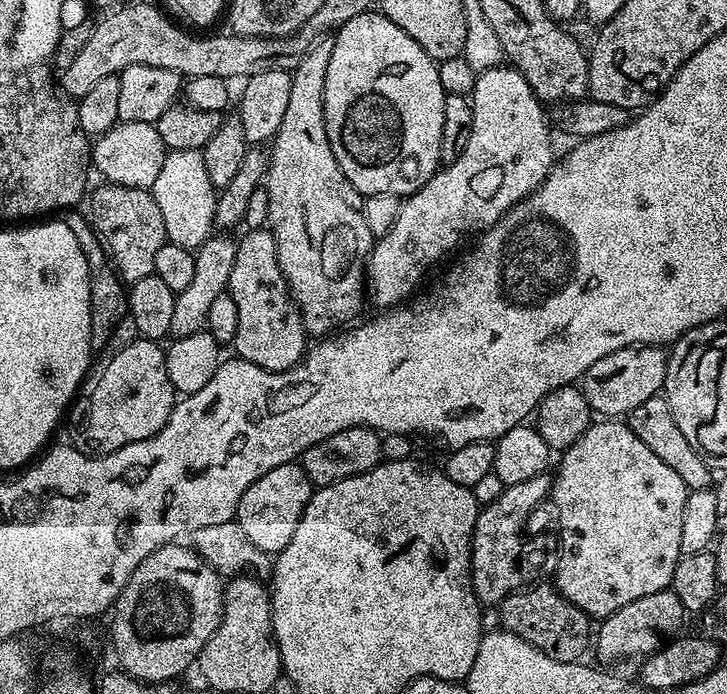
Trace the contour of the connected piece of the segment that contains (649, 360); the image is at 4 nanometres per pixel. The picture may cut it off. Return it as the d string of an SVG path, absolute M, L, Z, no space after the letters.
M637 344L598 358L582 377L582 391L593 413L600 418L626 418L642 402L661 395L668 373L669 353L654 344Z

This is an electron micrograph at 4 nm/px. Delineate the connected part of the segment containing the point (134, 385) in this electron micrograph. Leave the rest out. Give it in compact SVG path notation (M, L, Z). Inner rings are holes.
M143 338L130 342L126 350L118 350L114 358L110 358L104 365L104 373L96 380L96 385L92 388L92 393L88 396L88 405L84 408L84 413L80 416L80 424L72 428L76 435L74 446L87 456L105 456L111 452L122 450L122 446L130 446L130 442L142 442L149 440L166 422L172 413L178 399L178 393L172 387L170 374L166 374L165 349L155 340L145 340Z

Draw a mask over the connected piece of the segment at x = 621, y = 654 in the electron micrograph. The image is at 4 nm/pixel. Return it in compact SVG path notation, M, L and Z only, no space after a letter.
M671 590L646 594L646 598L638 598L599 621L594 632L594 652L596 648L596 656L600 660L628 660L631 656L650 656L681 631L680 623L684 619L686 613L682 602L678 602Z

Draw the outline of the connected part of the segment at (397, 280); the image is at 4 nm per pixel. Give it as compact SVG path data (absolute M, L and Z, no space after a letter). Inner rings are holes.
M501 66L479 73L470 99L474 130L470 130L466 150L462 150L454 162L444 164L417 192L401 203L404 205L397 210L384 237L381 240L379 237L372 245L366 265L366 292L371 303L373 300L377 304L377 309L387 310L405 303L423 282L428 268L434 267L447 252L459 246L460 236L468 236L471 232L479 234L485 228L494 227L515 204L544 183L552 168L552 136L548 133L548 120L544 117L545 105L540 97L532 93L532 87L517 68Z

